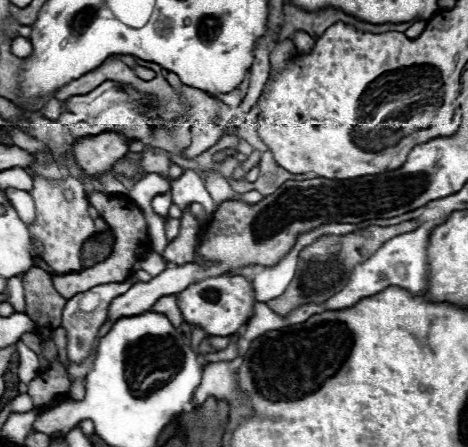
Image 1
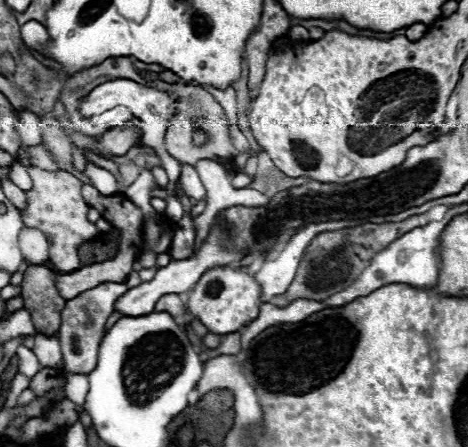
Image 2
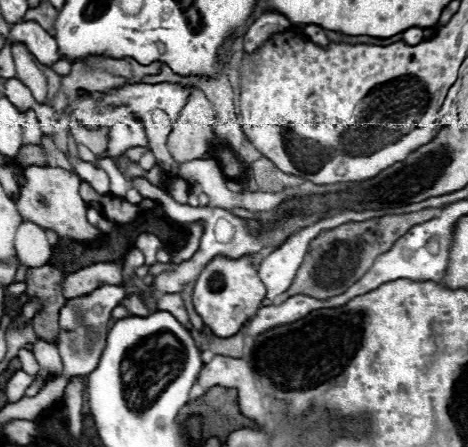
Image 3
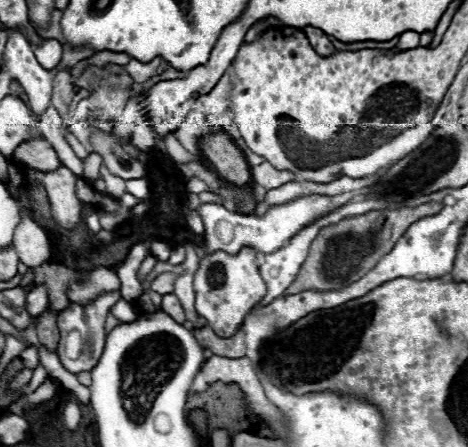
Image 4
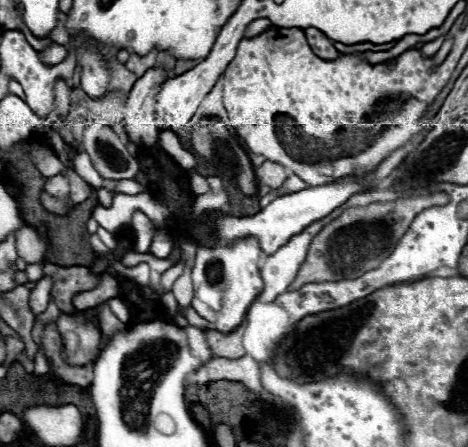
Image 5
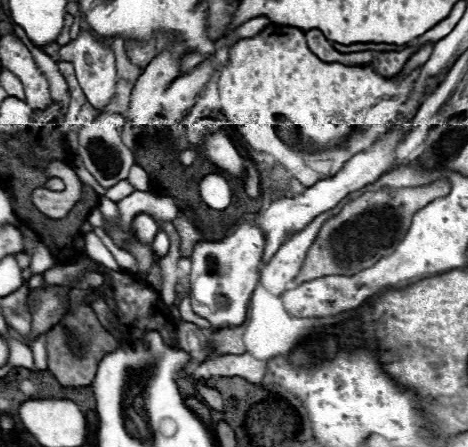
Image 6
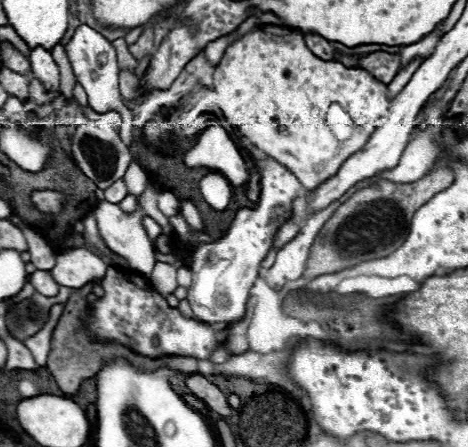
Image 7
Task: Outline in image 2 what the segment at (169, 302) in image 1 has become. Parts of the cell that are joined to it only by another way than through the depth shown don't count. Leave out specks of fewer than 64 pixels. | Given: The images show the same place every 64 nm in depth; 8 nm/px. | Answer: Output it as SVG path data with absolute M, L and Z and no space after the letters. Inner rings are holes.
M166 294L156 302L156 312L168 312L170 316L174 316L176 324L186 326L188 324L188 312L186 312L186 304L182 302L182 298L178 294Z

